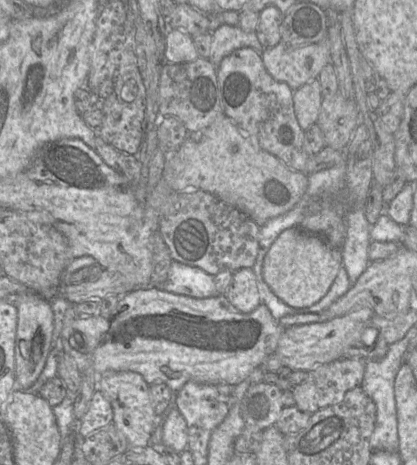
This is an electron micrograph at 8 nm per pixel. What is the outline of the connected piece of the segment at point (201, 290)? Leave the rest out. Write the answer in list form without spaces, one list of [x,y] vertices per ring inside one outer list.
[[[172,261],[167,280],[162,284],[152,284],[152,286],[156,286],[161,290],[179,294],[179,295],[186,295],[193,298],[208,298],[215,295],[222,295],[222,294],[216,294],[216,287],[214,283],[214,276],[206,273],[202,269],[195,267],[195,266],[189,266],[183,263],[180,263],[178,261]]]

